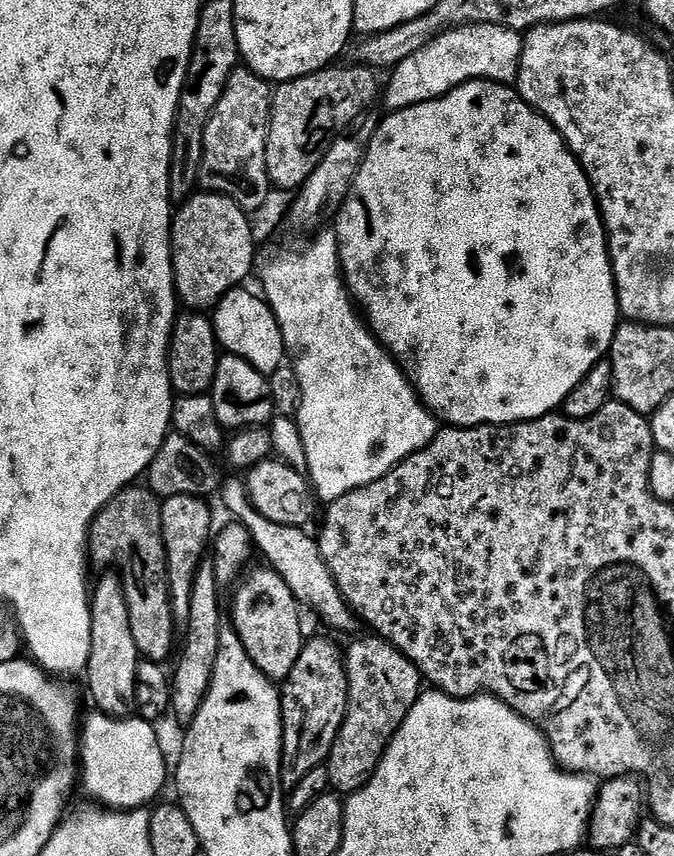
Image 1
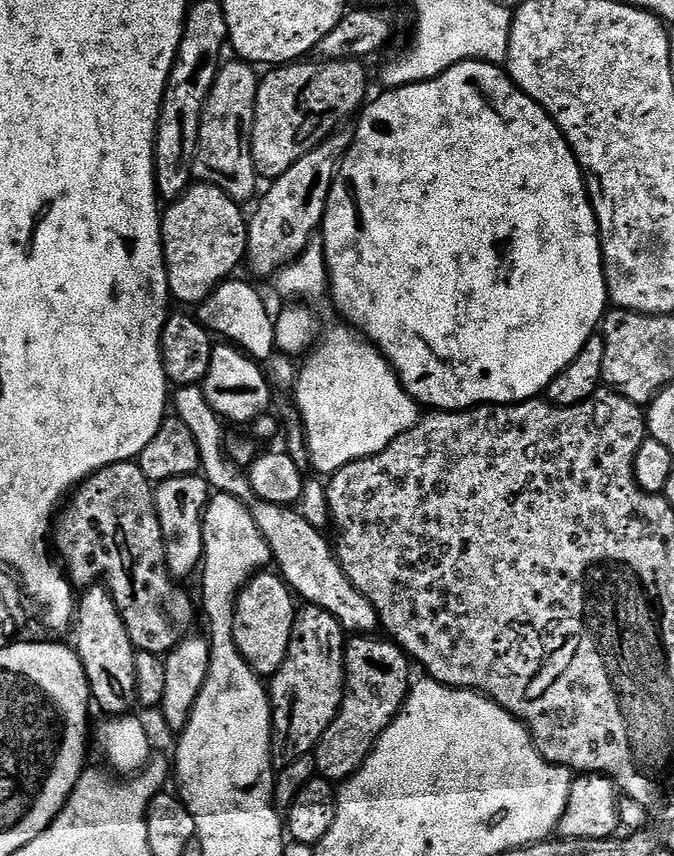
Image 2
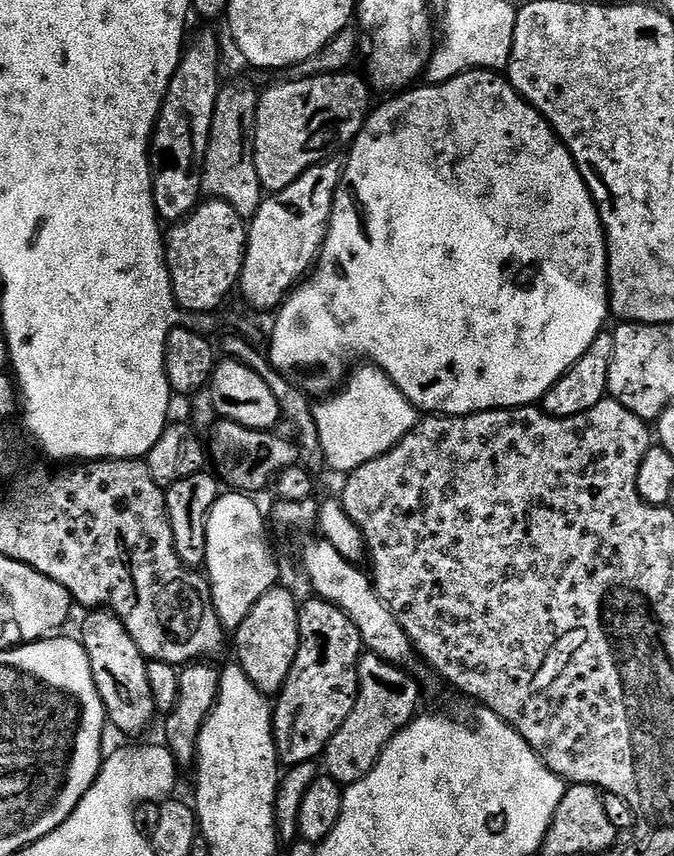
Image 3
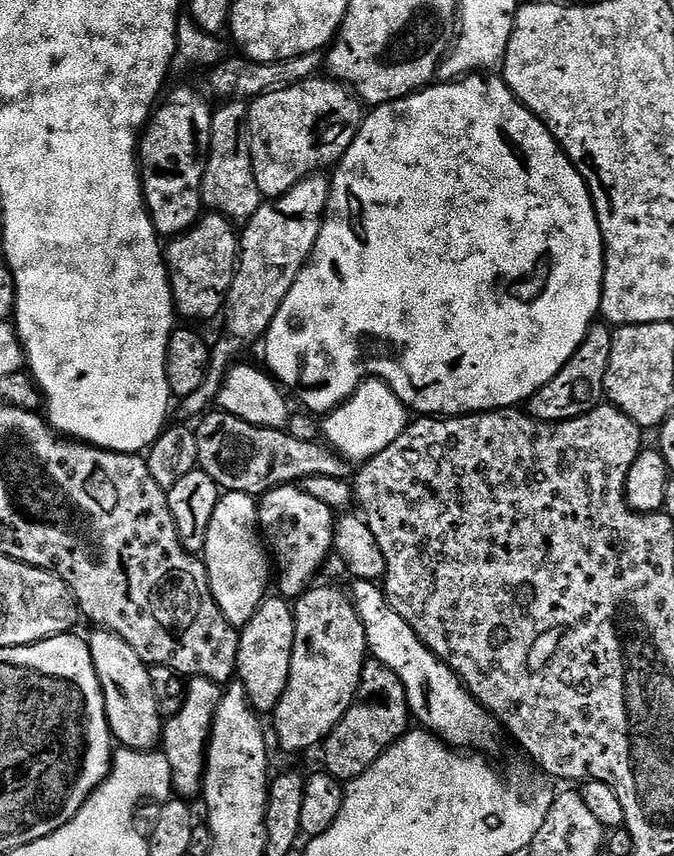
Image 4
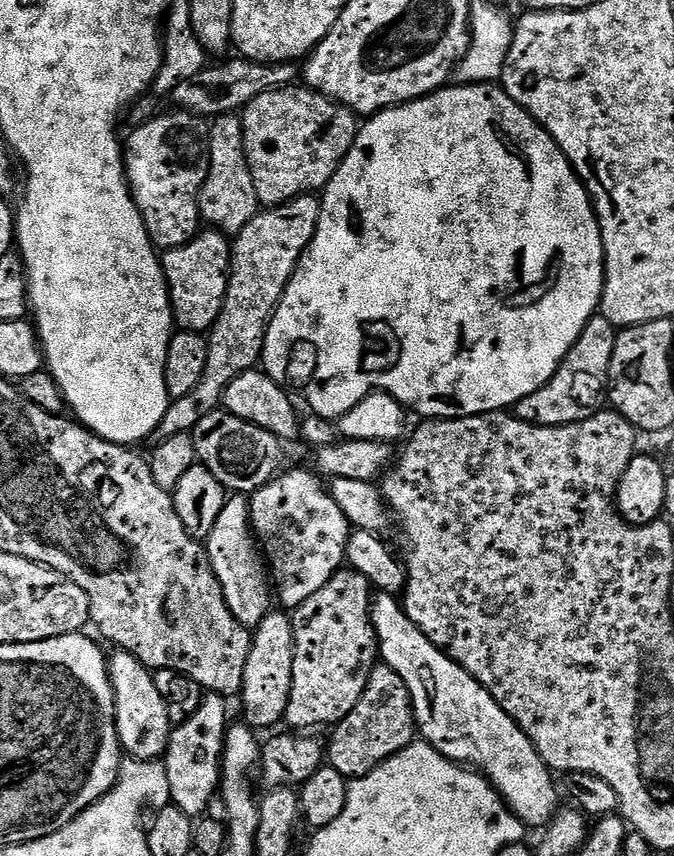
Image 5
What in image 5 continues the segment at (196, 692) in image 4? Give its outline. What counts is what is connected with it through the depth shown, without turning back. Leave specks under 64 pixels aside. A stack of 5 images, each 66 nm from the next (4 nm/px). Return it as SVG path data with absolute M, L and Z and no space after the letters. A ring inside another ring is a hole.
M205 695L194 714L190 714L186 722L175 725L170 734L170 742L162 757L166 779L170 782L170 804L187 816L203 817L209 811L207 808L211 806L212 799L217 799L224 758L224 733L230 727L228 704L225 697Z

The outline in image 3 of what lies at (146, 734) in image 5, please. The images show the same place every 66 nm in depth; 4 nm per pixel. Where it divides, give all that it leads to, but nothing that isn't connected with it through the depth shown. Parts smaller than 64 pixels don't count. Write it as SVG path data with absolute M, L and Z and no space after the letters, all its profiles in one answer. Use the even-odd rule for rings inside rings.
M92 610L84 620L82 643L90 658L90 670L98 686L98 694L104 703L105 717L120 732L140 732L152 716L157 715L154 698L150 694L148 660L134 646L134 638L122 626L122 622L107 610Z

